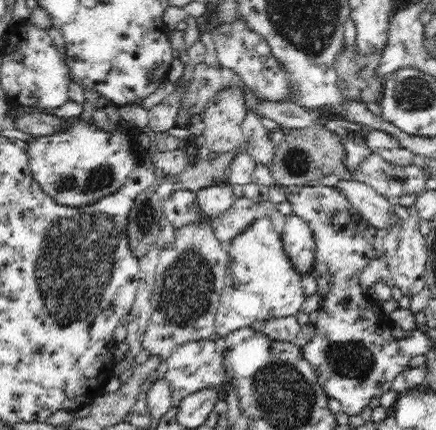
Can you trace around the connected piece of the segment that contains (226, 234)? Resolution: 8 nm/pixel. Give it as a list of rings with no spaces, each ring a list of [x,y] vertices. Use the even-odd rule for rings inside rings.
[[[238,197],[232,208],[216,220],[210,220],[214,237],[220,243],[232,243],[246,228],[254,222],[257,202],[246,197]]]

